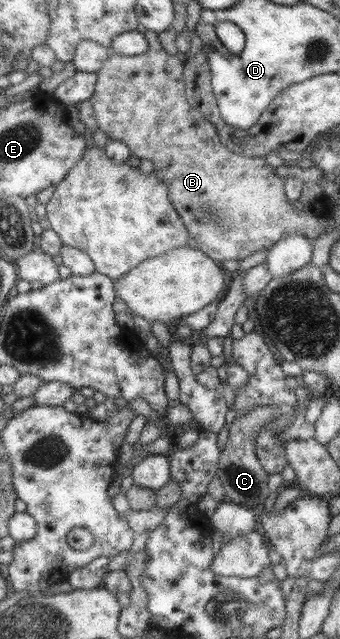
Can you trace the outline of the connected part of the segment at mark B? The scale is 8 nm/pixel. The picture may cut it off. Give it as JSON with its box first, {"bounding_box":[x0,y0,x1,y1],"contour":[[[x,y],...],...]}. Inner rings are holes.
{"bounding_box":[87,30,324,261],"contour":[[[146,30],[144,35],[149,44],[145,53],[136,56],[110,54],[102,63],[95,73],[95,87],[87,101],[92,105],[97,129],[104,133],[107,140],[122,141],[131,155],[153,163],[153,173],[165,186],[172,208],[176,209],[198,249],[214,261],[239,261],[255,251],[269,248],[284,235],[298,233],[310,239],[324,235],[324,219],[312,211],[297,210],[294,203],[287,201],[283,181],[274,174],[274,169],[266,164],[264,158],[235,154],[220,143],[215,125],[187,103],[183,62],[162,49],[156,32]]]}

